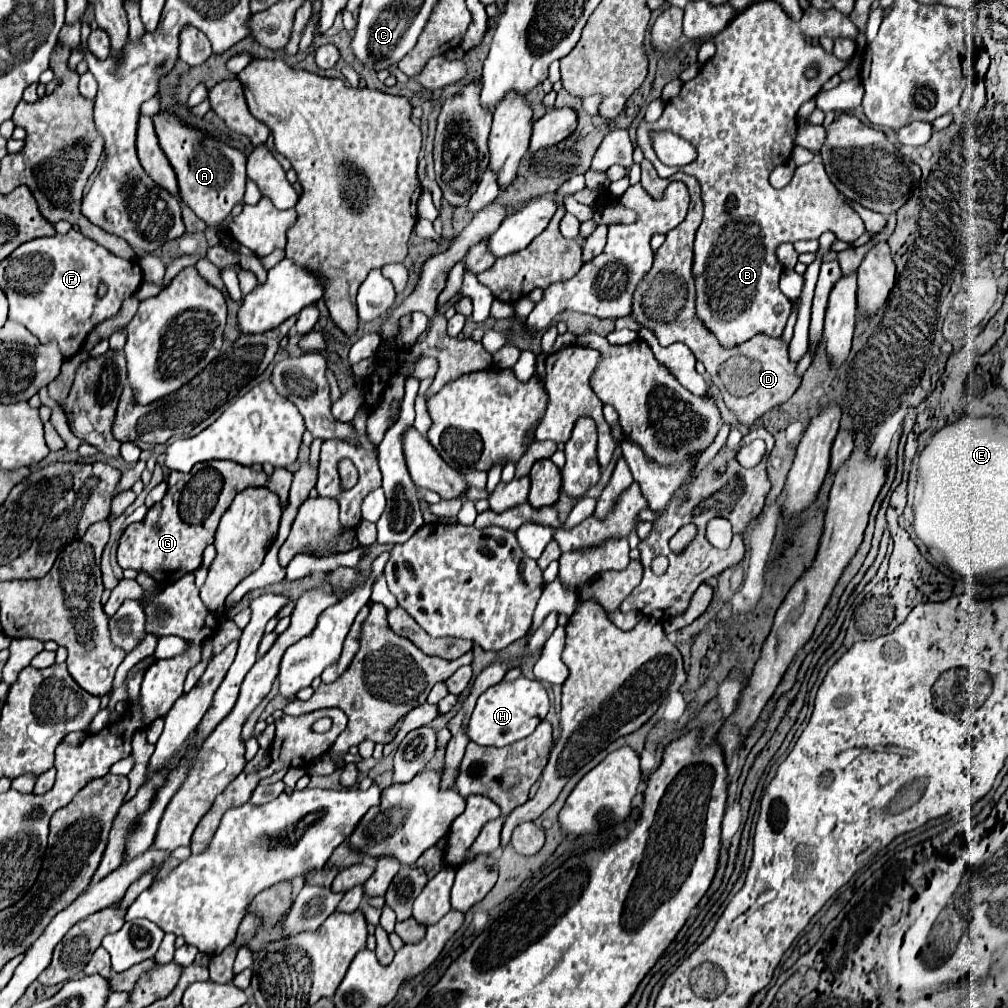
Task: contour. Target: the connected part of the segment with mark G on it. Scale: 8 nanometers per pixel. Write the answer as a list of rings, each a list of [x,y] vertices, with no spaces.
[[[229,460],[197,463],[190,473],[171,473],[167,479],[169,489],[163,501],[153,505],[141,523],[133,523],[125,529],[117,547],[117,563],[123,570],[151,573],[155,581],[167,587],[201,565],[203,549],[213,543],[219,519],[239,491],[245,487],[271,487],[285,505],[291,477],[293,473],[287,469],[277,469],[271,477],[267,477],[263,471],[253,471],[251,467]]]

